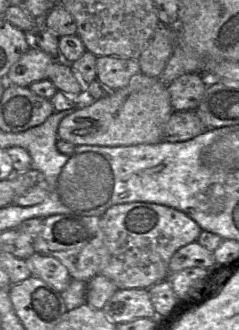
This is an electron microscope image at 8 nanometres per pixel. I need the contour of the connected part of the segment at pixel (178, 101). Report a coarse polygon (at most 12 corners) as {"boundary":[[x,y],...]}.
{"boundary":[[185,73],[167,89],[174,111],[195,110],[207,87]]}

